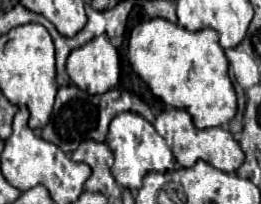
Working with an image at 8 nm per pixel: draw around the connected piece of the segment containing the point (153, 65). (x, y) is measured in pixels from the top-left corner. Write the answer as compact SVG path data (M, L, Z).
M155 17L131 31L127 57L133 71L149 85L153 95L171 107L191 113L195 127L221 127L235 117L237 97L229 79L229 61L213 29L187 31L181 25Z

